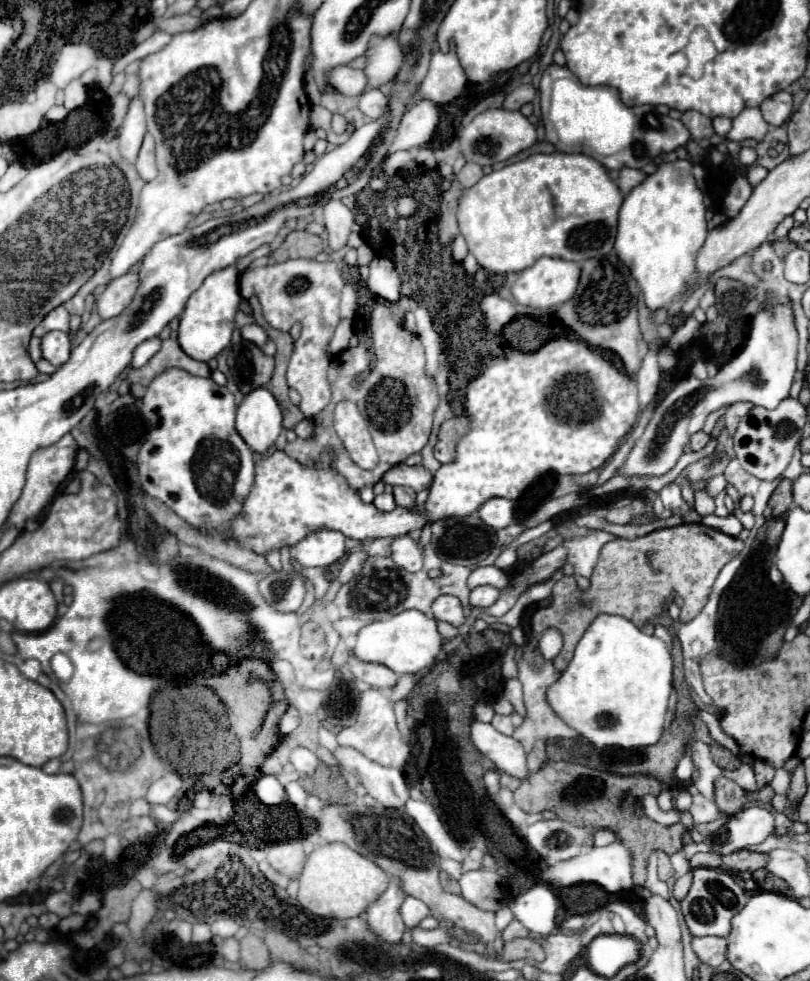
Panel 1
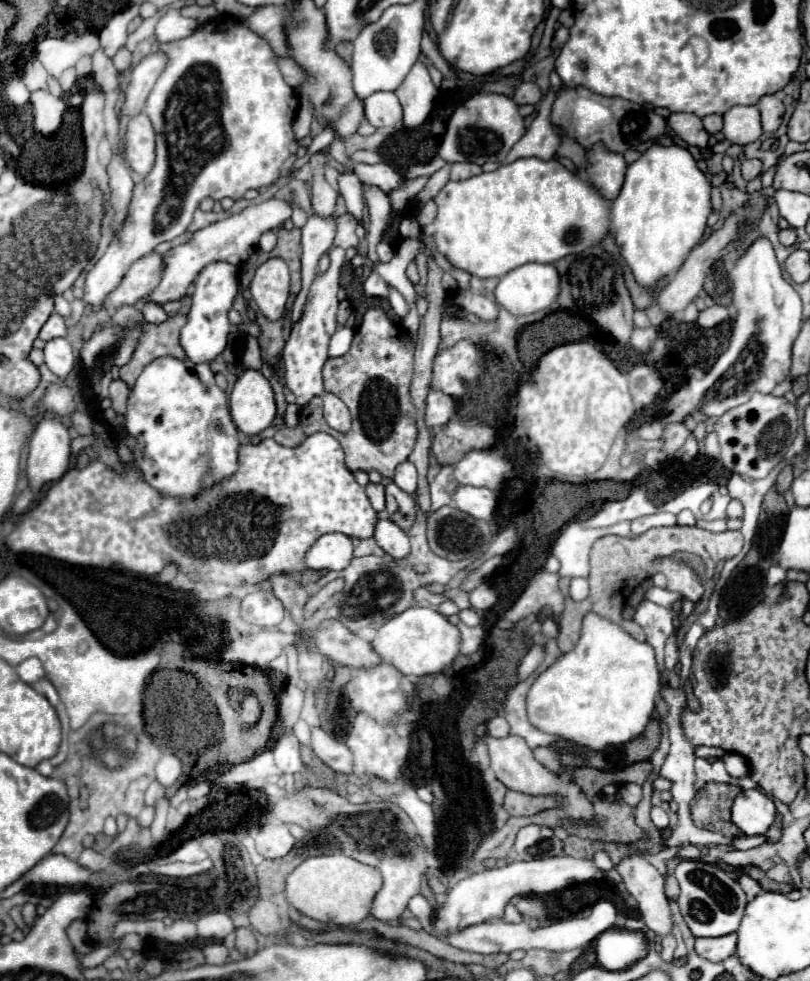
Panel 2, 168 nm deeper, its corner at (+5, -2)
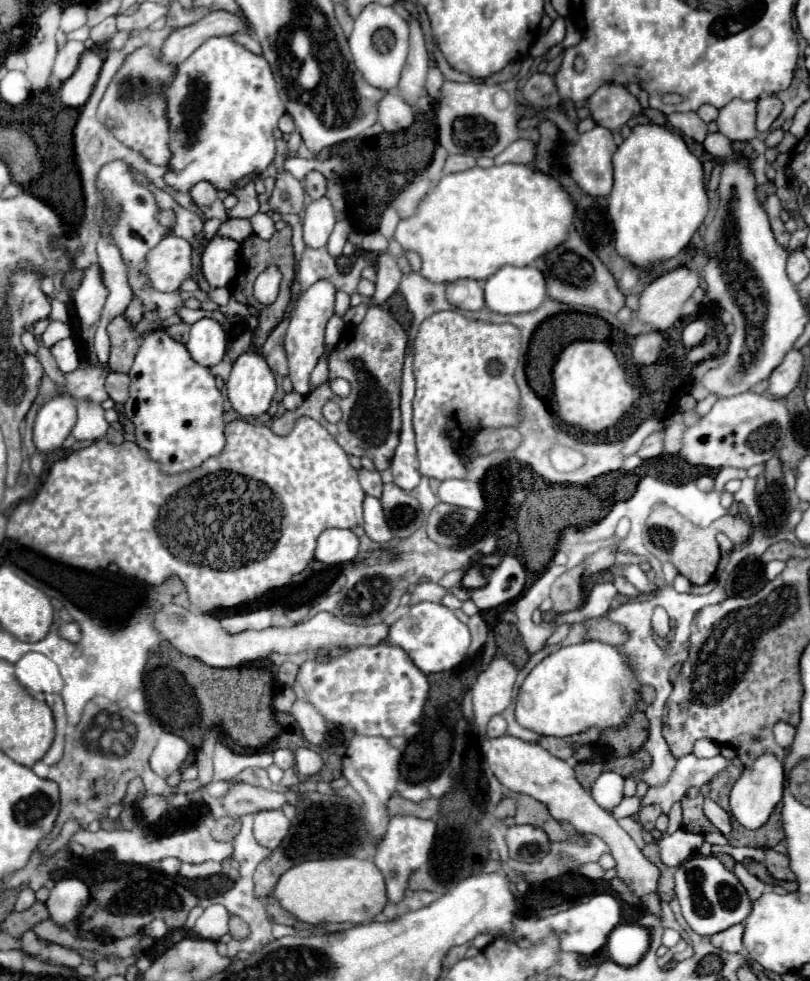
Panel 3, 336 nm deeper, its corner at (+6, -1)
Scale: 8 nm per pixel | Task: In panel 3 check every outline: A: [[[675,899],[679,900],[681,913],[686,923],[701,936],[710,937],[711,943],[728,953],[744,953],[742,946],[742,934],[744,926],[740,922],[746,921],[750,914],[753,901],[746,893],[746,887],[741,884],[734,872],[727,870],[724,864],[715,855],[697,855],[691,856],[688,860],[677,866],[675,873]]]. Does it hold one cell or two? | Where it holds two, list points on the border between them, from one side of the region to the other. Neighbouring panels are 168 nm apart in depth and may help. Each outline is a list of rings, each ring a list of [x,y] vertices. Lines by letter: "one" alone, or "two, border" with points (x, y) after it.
A: two, border (739, 924), (730, 925), (710, 937)

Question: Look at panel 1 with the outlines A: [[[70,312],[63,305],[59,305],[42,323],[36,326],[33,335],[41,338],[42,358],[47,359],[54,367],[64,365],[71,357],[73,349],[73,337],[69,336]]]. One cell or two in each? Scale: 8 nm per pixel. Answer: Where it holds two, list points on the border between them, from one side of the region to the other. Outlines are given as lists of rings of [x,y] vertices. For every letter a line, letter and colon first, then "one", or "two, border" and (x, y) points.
A: two, border (68, 333), (61, 330), (50, 330), (41, 338)

